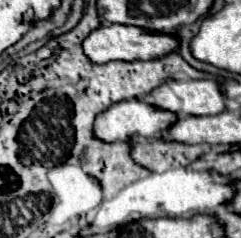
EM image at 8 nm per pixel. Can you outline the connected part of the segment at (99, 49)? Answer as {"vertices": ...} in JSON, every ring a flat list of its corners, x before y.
{"vertices":[[100,25,100,29,94,29,82,43,84,53,92,63,108,63,108,61,152,61,166,57,168,53,174,53,180,47,178,37,168,33,156,33,146,31,132,25]]}

